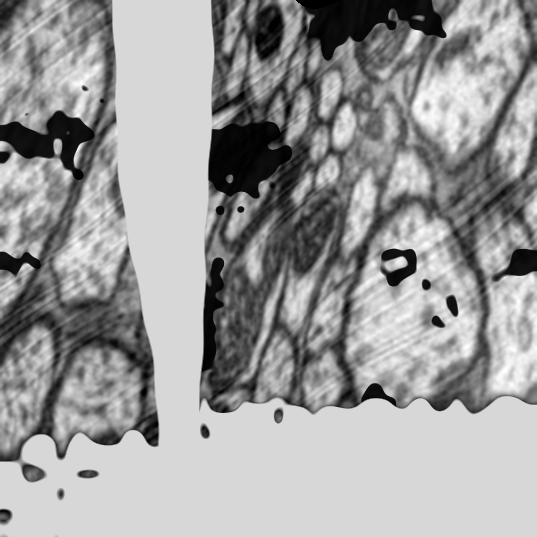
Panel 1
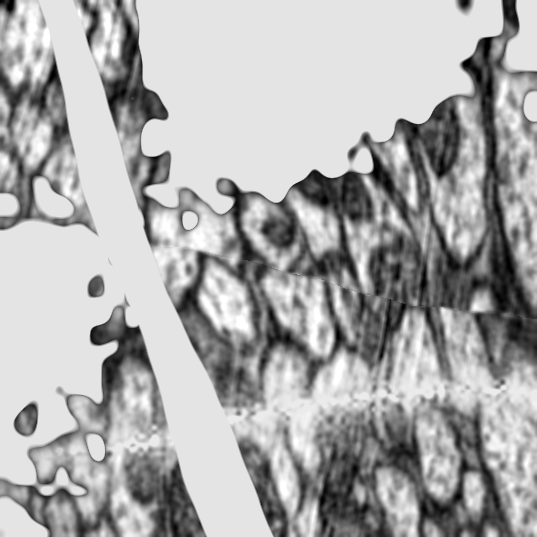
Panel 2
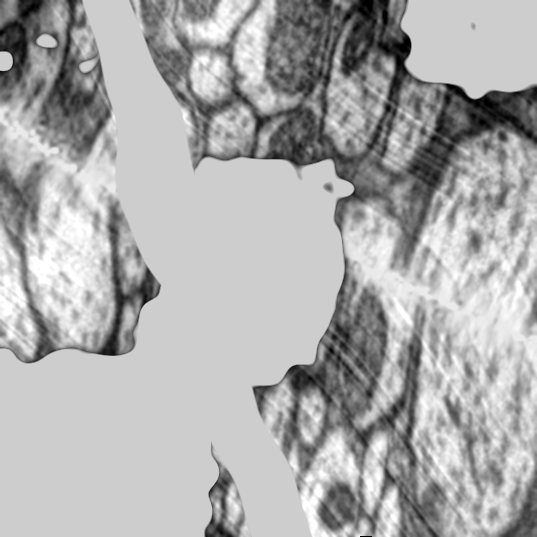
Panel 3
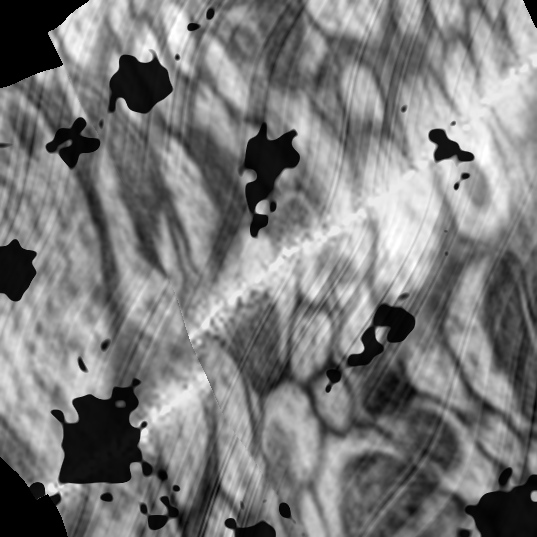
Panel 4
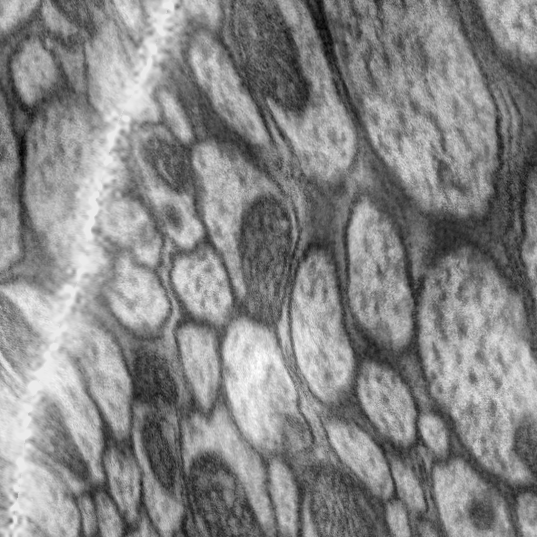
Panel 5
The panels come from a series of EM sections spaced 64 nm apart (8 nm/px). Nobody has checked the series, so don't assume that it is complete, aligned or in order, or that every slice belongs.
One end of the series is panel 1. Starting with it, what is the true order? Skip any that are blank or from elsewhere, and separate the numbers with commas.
1, 3, 2, 4, 5

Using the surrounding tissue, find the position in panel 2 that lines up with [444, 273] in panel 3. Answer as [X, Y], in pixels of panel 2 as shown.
[530, 186]

